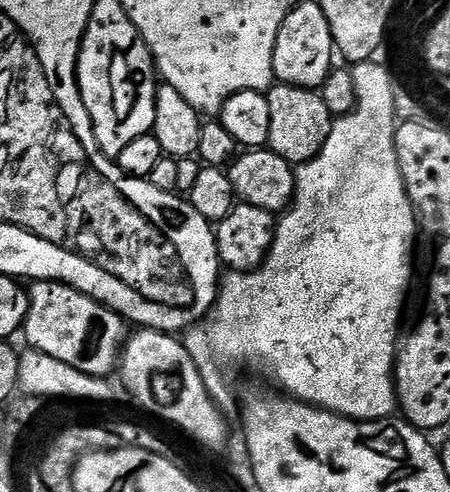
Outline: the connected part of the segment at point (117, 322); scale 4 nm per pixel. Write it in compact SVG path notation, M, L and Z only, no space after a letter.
M36 281L27 288L27 293L28 316L22 336L31 350L46 353L99 380L117 370L126 346L126 321L121 315L64 283Z

